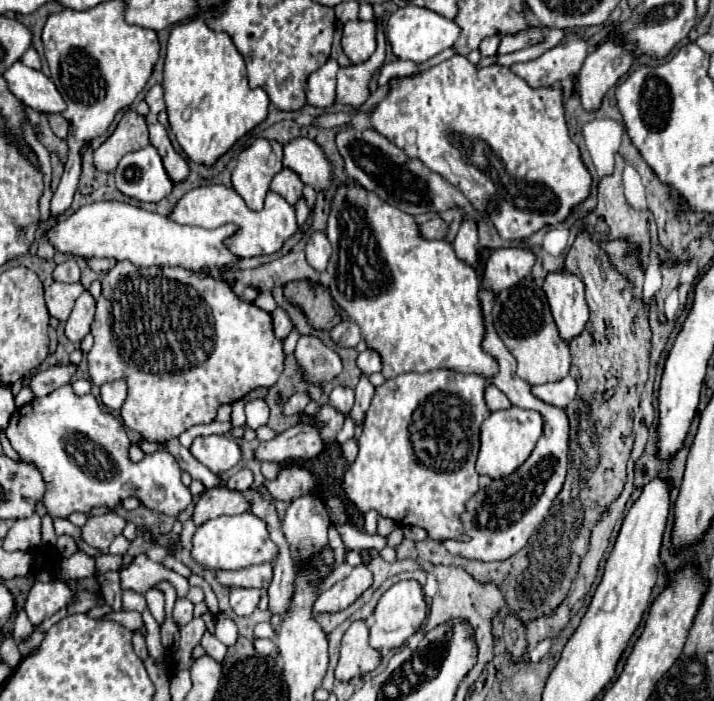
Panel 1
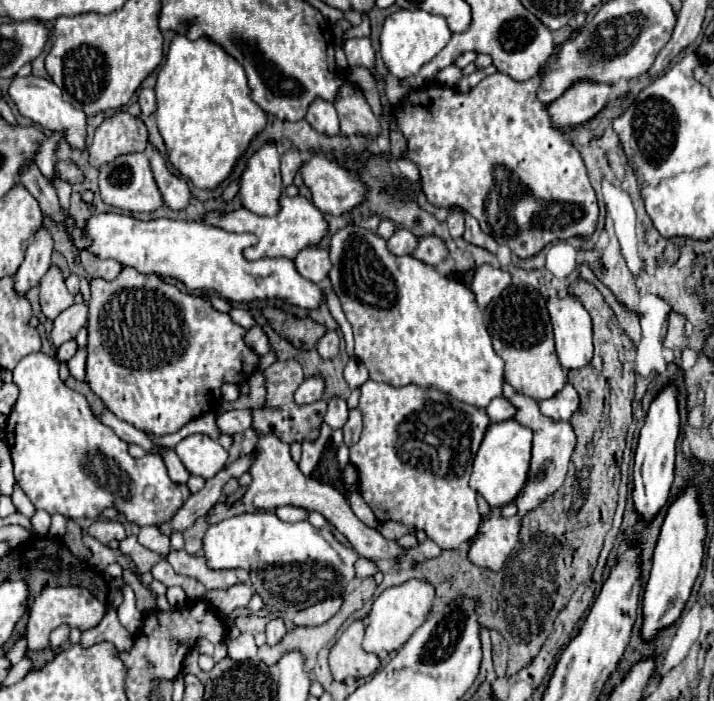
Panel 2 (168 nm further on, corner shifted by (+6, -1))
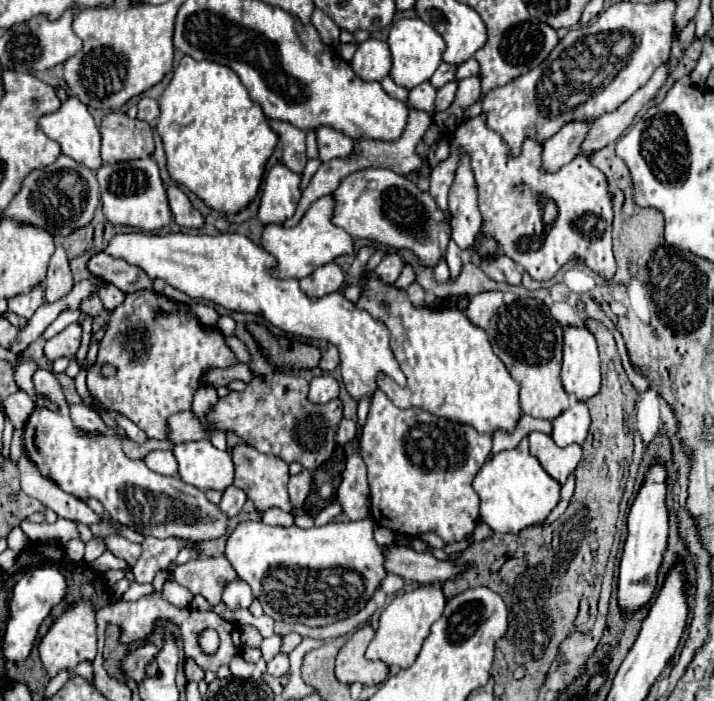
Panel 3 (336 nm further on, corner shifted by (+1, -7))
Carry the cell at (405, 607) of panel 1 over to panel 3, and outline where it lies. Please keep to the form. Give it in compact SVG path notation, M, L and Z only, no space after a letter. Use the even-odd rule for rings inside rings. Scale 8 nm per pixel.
M423 585L419 589L395 597L381 613L375 639L367 647L367 657L379 659L389 667L401 667L401 669L411 667L419 655L425 635L429 635L429 627L441 617L441 611L445 609L445 601L447 599L443 595L441 585Z

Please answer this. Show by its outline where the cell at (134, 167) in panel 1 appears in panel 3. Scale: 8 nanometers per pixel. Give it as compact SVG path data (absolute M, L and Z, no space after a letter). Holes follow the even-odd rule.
M151 157L137 161L121 161L113 165L107 163L97 171L97 181L101 185L103 195L103 213L111 225L133 227L139 231L157 231L173 221L165 185L159 177L159 167Z

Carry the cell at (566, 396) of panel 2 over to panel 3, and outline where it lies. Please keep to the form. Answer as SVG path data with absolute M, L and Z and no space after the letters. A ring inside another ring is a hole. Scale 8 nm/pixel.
M573 403L565 413L553 421L553 441L557 447L567 447L571 443L583 445L589 431L589 409L585 403Z

